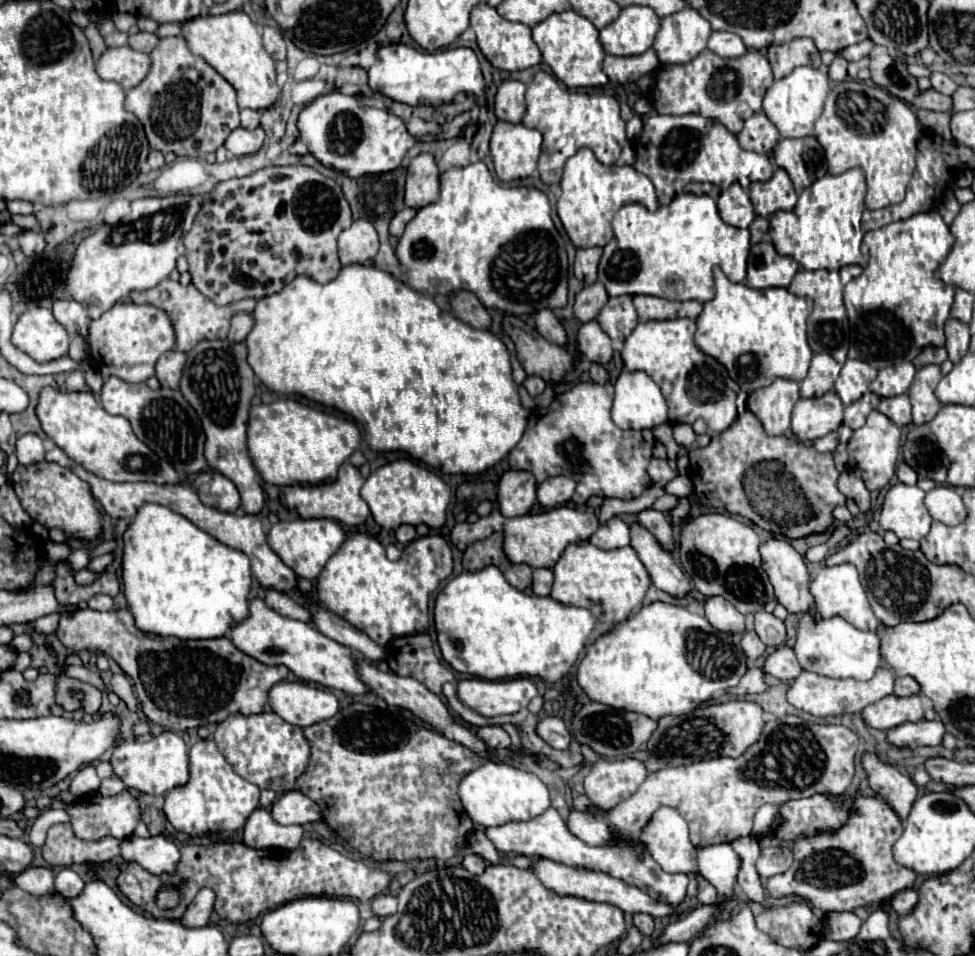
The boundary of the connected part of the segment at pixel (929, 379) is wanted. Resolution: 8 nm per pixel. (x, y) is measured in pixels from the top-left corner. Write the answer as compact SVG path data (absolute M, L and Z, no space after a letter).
M925 365L917 371L915 381L909 387L909 399L913 407L913 423L921 425L931 421L941 409L939 399L935 397L935 387L941 381L939 365Z

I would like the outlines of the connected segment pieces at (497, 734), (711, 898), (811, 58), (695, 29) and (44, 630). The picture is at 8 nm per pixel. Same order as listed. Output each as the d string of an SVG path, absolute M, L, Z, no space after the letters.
M483 727L477 729L477 737L487 745L487 749L507 749L511 739L501 727Z
M697 875L697 879L699 879L699 893L697 893L699 903L701 903L701 905L713 905L713 903L717 901L715 887L713 887L707 879L703 879L701 875Z
M793 39L789 43L771 45L767 57L773 67L775 79L789 75L799 65L809 65L815 69L821 65L821 55L811 39Z
M687 7L661 19L661 29L655 37L653 49L657 51L661 63L683 65L707 47L711 31L709 21L695 9Z
M55 613L55 615L41 617L41 619L37 619L37 621L29 623L29 625L31 625L37 633L41 633L41 635L51 635L51 633L57 629L57 621L59 621L59 615Z

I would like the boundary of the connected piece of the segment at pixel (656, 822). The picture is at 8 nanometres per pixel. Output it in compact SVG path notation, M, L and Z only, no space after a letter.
M667 807L657 809L651 815L651 821L643 827L639 841L641 845L647 845L647 851L661 865L663 871L667 873L695 873L697 871L697 857L695 857L697 849L689 841L687 821L675 809L667 809Z

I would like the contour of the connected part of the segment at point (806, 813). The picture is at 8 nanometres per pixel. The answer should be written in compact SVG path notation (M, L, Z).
M813 795L809 799L789 801L781 807L781 825L773 825L771 833L781 839L795 839L797 835L815 835L819 827L837 829L841 827L851 811L853 803L843 797Z

